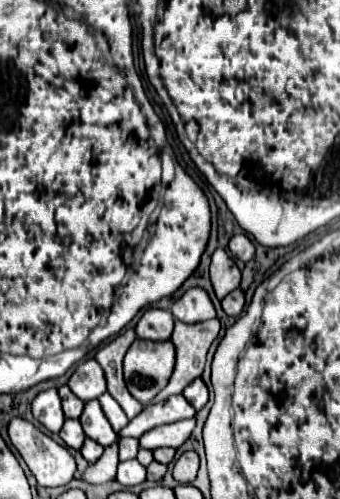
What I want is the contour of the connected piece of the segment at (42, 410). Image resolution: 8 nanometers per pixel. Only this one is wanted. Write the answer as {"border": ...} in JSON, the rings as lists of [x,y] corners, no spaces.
{"border":[[[48,389],[36,395],[32,401],[32,415],[38,423],[42,423],[48,431],[58,433],[64,425],[64,413],[60,405],[60,397],[56,389]]]}

